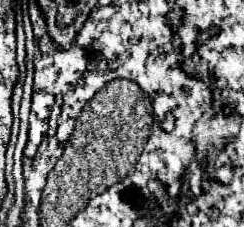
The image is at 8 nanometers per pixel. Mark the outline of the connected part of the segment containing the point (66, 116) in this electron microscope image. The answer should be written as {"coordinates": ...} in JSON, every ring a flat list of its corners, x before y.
{"coordinates":[[77,101,72,107,70,107,68,110,64,109,64,104,61,107,61,114,58,118,58,126,56,131,56,138,59,140,59,152,63,151,63,145,62,143,67,142,69,139,69,136,72,134,74,130,75,125,75,119,85,106,85,101]]}

